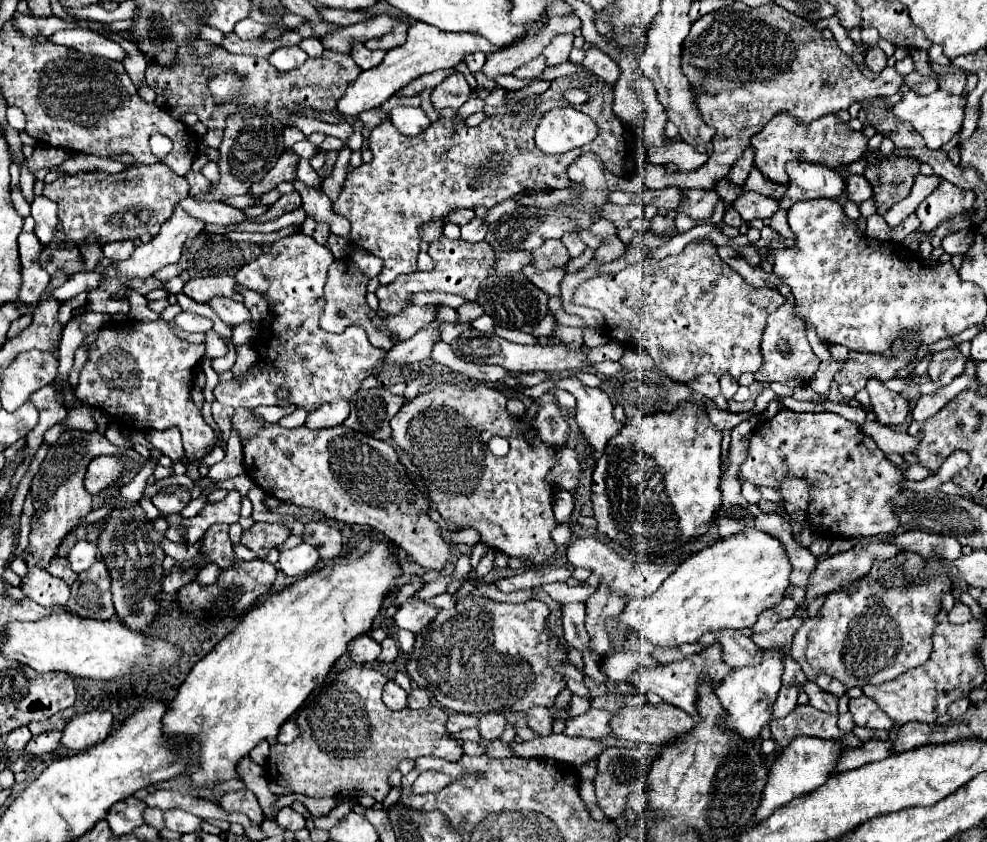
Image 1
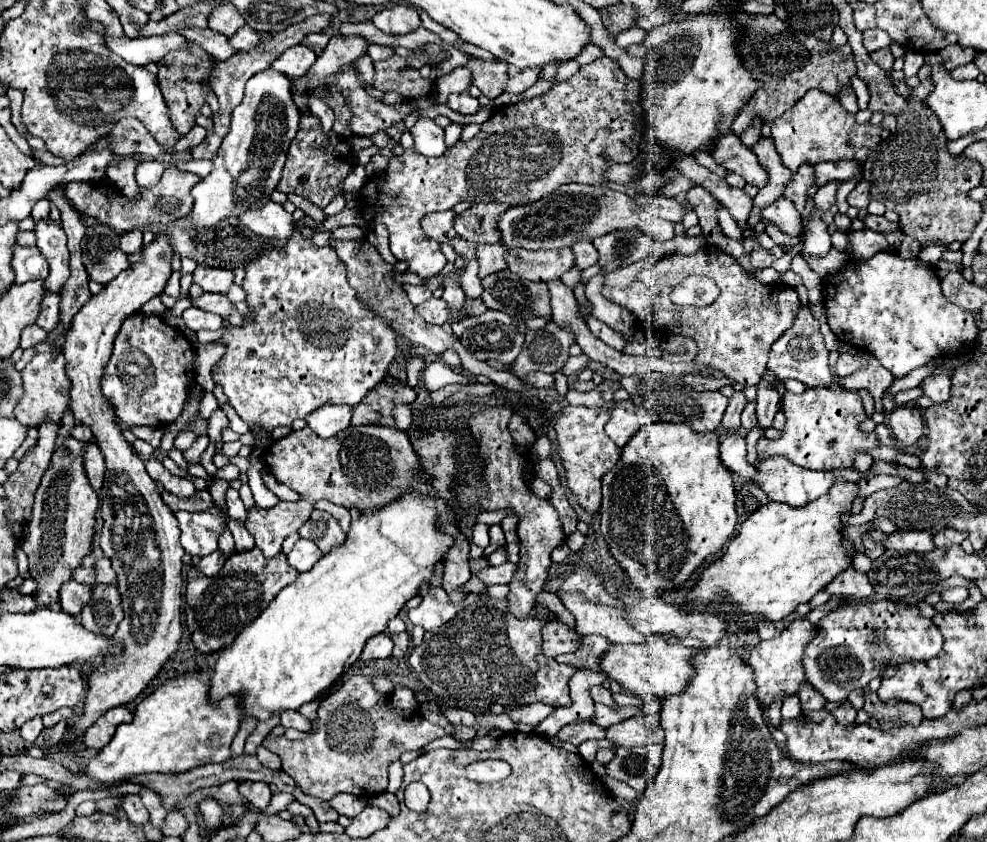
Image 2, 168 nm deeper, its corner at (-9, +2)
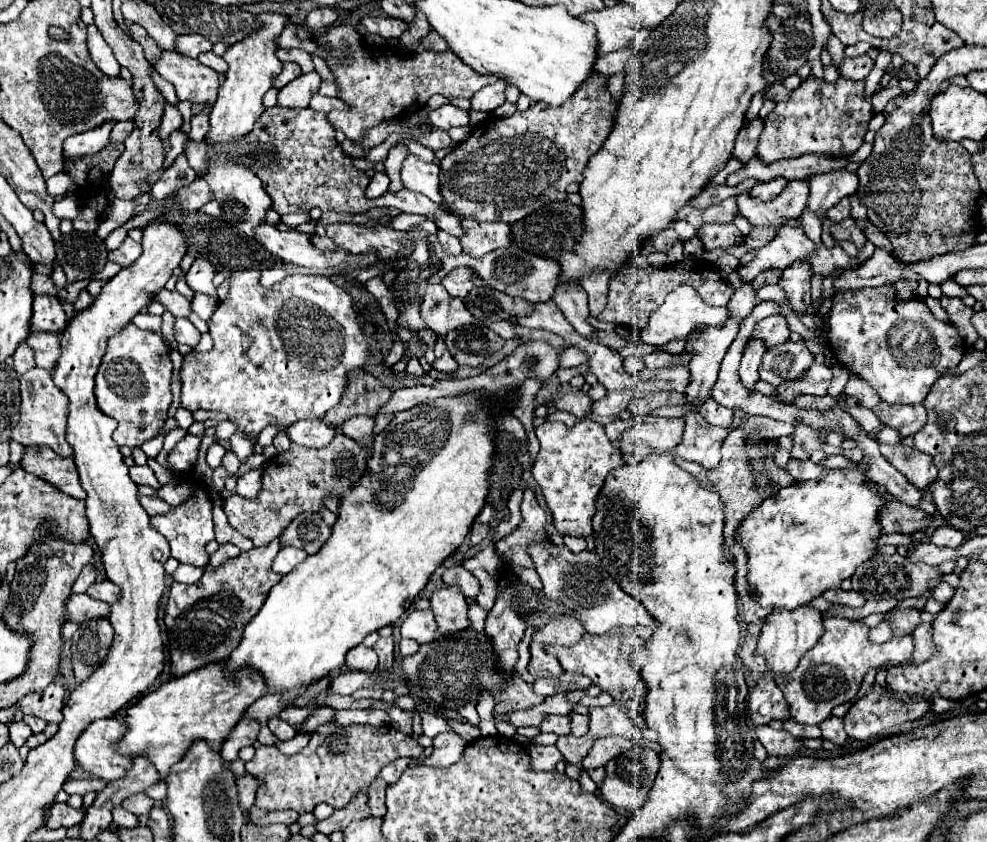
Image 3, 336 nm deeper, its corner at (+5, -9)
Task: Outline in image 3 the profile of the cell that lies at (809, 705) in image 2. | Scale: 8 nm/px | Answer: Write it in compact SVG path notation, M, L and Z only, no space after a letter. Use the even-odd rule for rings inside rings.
M793 718L785 720L785 730L793 736L799 736L799 738L821 738L819 726L805 726L805 724L793 722Z

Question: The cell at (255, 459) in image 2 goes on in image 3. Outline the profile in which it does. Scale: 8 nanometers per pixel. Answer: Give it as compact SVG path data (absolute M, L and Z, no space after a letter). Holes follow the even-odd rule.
M259 270L231 276L229 294L209 320L213 350L189 352L181 366L181 406L191 412L197 408L223 412L237 426L229 444L241 464L253 454L255 438L265 426L291 426L297 420L323 418L327 410L341 402L349 374L363 368L369 358L369 346L351 296L327 276L295 274L271 288L261 286L259 278Z

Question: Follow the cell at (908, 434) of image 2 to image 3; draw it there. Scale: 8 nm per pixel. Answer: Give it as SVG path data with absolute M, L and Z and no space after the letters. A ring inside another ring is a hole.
M879 444L881 454L919 490L927 490L929 482L937 478L937 468L933 464L933 458L929 454L917 452L915 448L909 448L905 444Z

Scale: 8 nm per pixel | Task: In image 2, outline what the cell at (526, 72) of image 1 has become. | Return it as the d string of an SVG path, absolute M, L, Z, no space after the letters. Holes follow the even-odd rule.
M509 67L507 75L509 75L509 81L507 81L507 87L503 91L505 93L523 93L525 89L529 89L537 81L539 69L517 69L517 67Z

